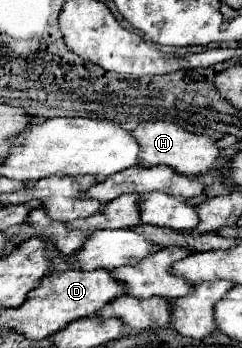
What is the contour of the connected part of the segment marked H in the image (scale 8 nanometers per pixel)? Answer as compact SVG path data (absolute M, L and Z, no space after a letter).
M147 121L135 127L133 131L137 143L141 145L141 167L153 167L153 165L169 165L181 175L201 175L211 169L221 167L221 149L217 147L217 139L211 135L197 135L183 131L175 123L167 121Z

